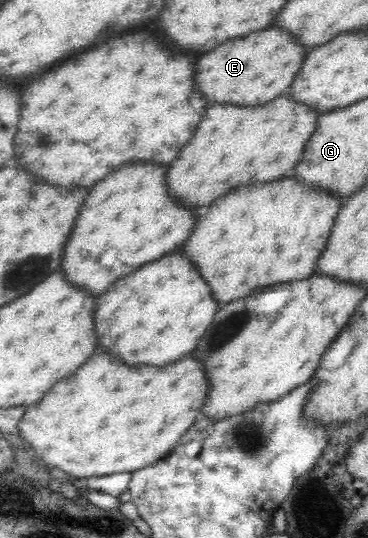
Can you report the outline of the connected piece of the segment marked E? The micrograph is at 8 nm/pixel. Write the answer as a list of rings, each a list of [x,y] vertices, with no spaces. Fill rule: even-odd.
[[[270,28],[273,30],[227,42],[197,60],[197,90],[209,98],[209,104],[233,102],[241,107],[260,107],[287,93],[309,50],[283,29]]]

